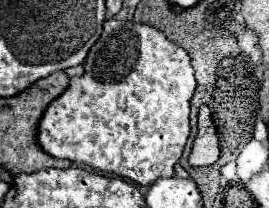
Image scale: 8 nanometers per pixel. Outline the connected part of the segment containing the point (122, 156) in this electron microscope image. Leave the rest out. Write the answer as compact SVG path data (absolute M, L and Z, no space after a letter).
M108 17L104 21L104 31L102 31L100 39L90 49L90 53L88 53L82 67L84 67L84 73L80 77L74 77L70 81L70 85L66 87L66 91L58 99L54 99L48 105L48 109L44 111L44 115L42 115L40 123L38 123L38 145L40 145L40 149L46 151L52 157L68 159L68 161L78 163L78 165L86 165L86 167L102 173L102 175L130 179L136 185L152 185L160 177L172 177L174 175L174 165L180 161L182 151L186 147L186 141L190 137L190 125L188 125L188 121L190 121L190 101L192 101L194 91L196 91L196 79L194 79L194 69L190 65L190 55L182 47L172 43L164 33L160 33L152 25L138 25L138 23L118 21L114 17Z

